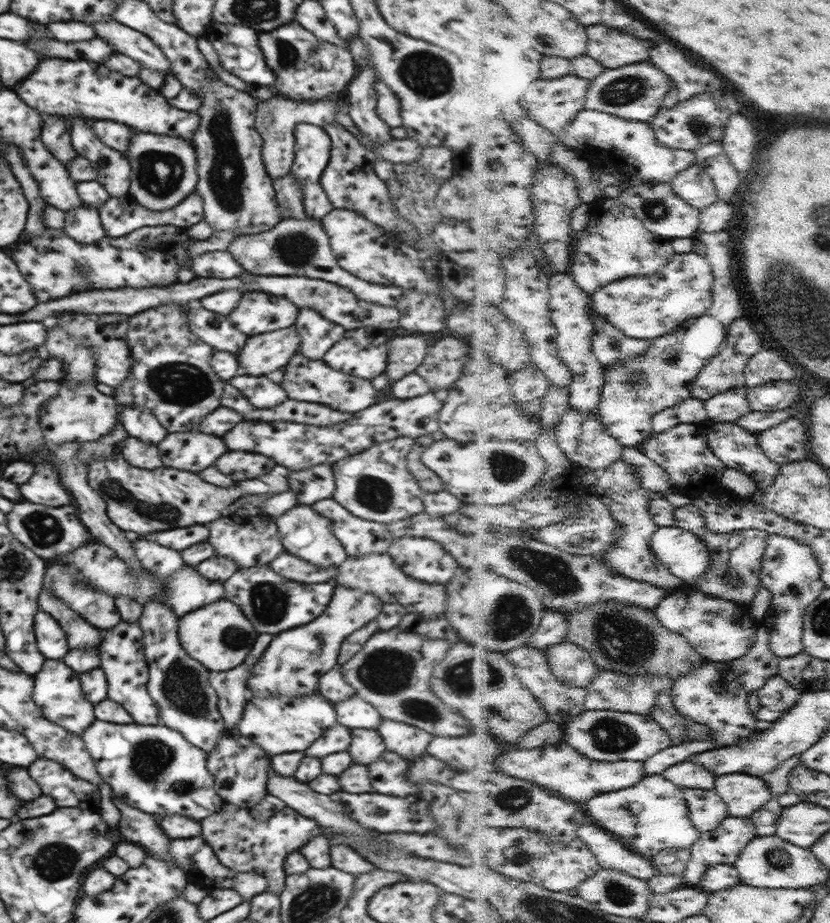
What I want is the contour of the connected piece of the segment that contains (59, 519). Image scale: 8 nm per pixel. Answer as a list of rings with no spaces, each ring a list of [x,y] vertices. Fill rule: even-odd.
[[[22,500],[14,504],[14,510],[6,514],[7,525],[16,540],[29,548],[36,556],[55,562],[60,556],[74,552],[78,546],[95,541],[90,531],[82,524],[75,504],[63,507],[42,506]]]

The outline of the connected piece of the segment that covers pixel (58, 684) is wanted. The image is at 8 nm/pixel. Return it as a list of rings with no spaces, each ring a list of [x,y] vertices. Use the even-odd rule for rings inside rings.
[[[46,659],[42,669],[33,676],[32,697],[34,703],[42,710],[42,715],[72,734],[81,735],[95,718],[94,708],[84,696],[79,674],[69,668],[62,659]]]

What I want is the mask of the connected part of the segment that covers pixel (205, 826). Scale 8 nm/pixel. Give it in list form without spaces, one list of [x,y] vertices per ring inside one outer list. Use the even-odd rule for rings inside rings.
[[[232,803],[224,805],[214,814],[200,821],[202,830],[201,837],[214,849],[214,854],[220,859],[224,866],[234,869],[236,872],[258,873],[266,877],[268,888],[266,891],[272,891],[280,896],[286,880],[284,872],[284,861],[286,857],[300,850],[306,844],[306,841],[318,835],[326,835],[330,846],[346,845],[356,850],[348,836],[344,834],[334,834],[334,830],[319,826],[316,820],[306,818],[299,812],[288,807],[281,811],[274,812],[268,819],[258,821],[250,815],[248,808],[238,807]]]

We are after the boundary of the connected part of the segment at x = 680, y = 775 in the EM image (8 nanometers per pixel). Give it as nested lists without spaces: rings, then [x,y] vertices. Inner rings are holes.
[[[687,759],[672,768],[666,769],[663,774],[667,780],[674,782],[682,788],[698,788],[705,790],[715,790],[717,788],[717,774],[710,772],[700,762]]]

